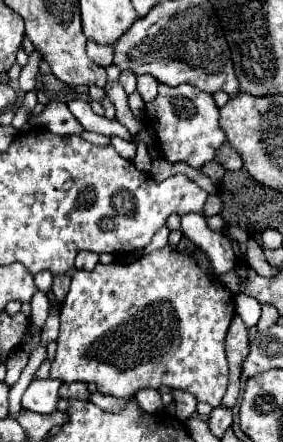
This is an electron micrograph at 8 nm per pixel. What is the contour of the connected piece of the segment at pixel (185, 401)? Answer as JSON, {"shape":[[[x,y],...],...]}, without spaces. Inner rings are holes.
{"shape":[[[173,389],[173,401],[175,401],[175,415],[181,421],[187,421],[189,417],[195,415],[195,407],[197,407],[197,399],[183,389]]]}

